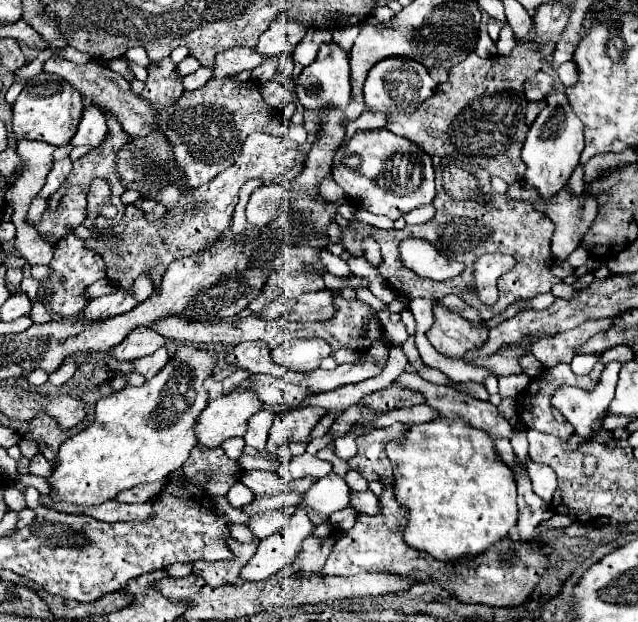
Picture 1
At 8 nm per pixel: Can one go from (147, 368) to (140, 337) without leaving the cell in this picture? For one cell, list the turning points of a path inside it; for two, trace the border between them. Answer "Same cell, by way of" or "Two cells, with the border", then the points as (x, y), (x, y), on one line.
Two cells, with the border (129, 364), (133, 362), (133, 360), (138, 360), (143, 356), (150, 356), (153, 352), (156, 352), (159, 348), (162, 348), (165, 345)

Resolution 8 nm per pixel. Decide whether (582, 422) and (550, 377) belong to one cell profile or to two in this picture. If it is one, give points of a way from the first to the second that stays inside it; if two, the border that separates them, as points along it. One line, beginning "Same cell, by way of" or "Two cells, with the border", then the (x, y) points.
Two cells, with the border (552, 406), (551, 398), (561, 386), (574, 386), (575, 388), (586, 390), (586, 392), (592, 392), (601, 381), (606, 365)

